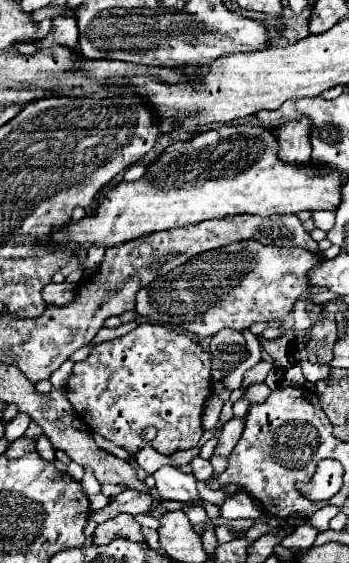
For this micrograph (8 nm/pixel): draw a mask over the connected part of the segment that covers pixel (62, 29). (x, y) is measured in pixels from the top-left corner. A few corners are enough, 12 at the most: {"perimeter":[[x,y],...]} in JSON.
{"perimeter":[[55,17],[49,35],[37,47],[79,45],[75,17]]}

